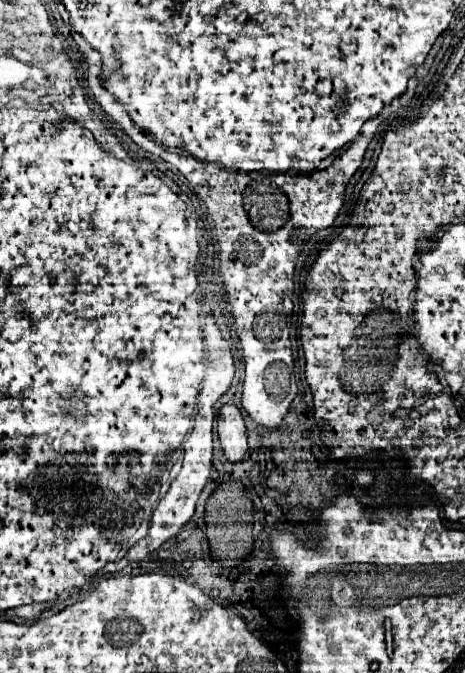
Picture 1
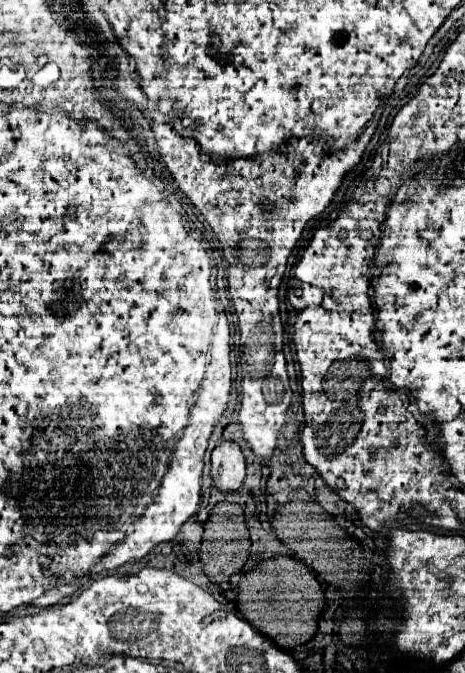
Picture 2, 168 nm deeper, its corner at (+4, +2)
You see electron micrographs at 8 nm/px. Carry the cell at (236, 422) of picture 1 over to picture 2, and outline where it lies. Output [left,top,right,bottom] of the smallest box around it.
[212,439,246,491]

